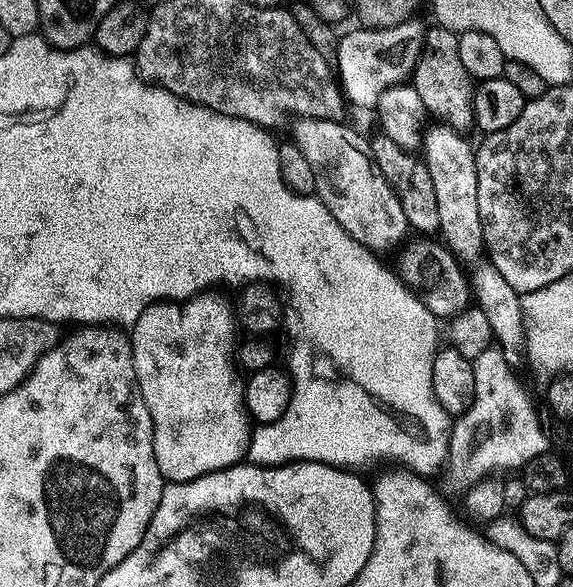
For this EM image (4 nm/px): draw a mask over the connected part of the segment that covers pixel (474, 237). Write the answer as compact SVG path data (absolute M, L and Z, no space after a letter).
M436 123L433 126L433 129L431 126L427 130L422 142L422 160L430 171L430 183L434 183L434 196L438 199L439 236L442 238L443 244L447 245L451 253L458 258L461 265L468 268L468 283L471 296L474 298L475 308L480 309L482 315L486 315L486 319L490 322L490 331L495 344L503 349L505 354L514 357L514 354L519 354L524 348L524 316L520 302L521 294L516 293L514 287L510 287L510 283L506 283L506 279L502 279L502 275L498 275L498 267L494 267L491 261L485 259L482 219L478 219L476 150L473 142L470 143L464 138L467 136L451 129L449 125Z

